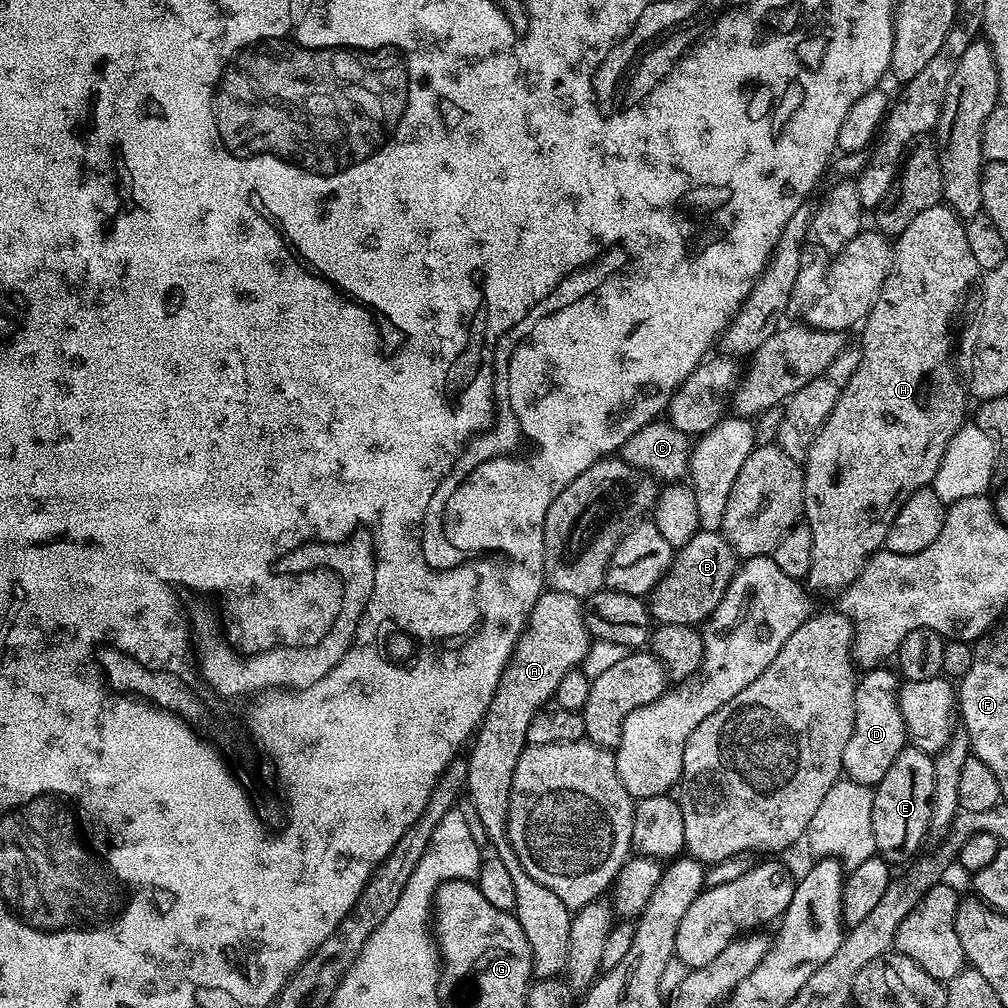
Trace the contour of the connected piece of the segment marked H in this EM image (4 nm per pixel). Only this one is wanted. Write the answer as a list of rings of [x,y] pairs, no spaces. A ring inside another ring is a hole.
[[[943,202],[930,206],[930,210],[922,210],[922,214],[918,214],[918,218],[914,218],[914,222],[910,222],[910,226],[906,226],[906,230],[902,230],[900,235],[895,237],[892,250],[892,268],[884,280],[884,285],[880,288],[874,306],[868,311],[868,317],[862,322],[864,333],[858,340],[858,346],[862,350],[862,363],[858,366],[858,374],[854,374],[854,378],[850,378],[850,382],[846,382],[846,386],[840,390],[840,397],[834,410],[818,430],[818,434],[810,446],[810,454],[804,459],[802,465],[804,470],[804,511],[802,516],[810,526],[810,534],[812,535],[812,557],[806,578],[814,578],[814,582],[818,580],[816,582],[818,586],[824,586],[830,580],[836,580],[836,576],[832,576],[832,574],[828,576],[828,574],[824,574],[824,568],[820,568],[820,566],[824,566],[824,558],[834,560],[834,562],[826,562],[828,566],[832,566],[832,564],[836,566],[836,560],[842,566],[850,566],[848,576],[846,576],[846,568],[842,568],[844,570],[842,580],[858,579],[869,560],[884,548],[884,539],[898,514],[898,510],[919,488],[929,487],[933,483],[935,475],[938,474],[941,466],[938,463],[938,458],[944,458],[942,446],[948,446],[944,426],[948,424],[948,420],[952,420],[950,414],[954,410],[954,406],[950,408],[948,394],[952,392],[950,388],[954,388],[954,382],[957,380],[954,368],[946,368],[946,354],[954,354],[954,338],[952,342],[950,326],[952,319],[956,316],[956,311],[960,308],[960,303],[964,300],[964,295],[968,292],[968,287],[975,282],[976,275],[980,273],[981,268],[978,266],[978,262],[974,262],[970,242],[966,242],[964,220],[953,208],[949,208]]]

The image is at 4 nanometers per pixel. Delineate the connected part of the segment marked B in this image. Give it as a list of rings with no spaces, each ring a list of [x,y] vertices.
[[[696,532],[694,538],[675,553],[668,575],[651,593],[651,603],[664,611],[664,624],[699,625],[702,618],[711,616],[725,603],[729,595],[727,592],[732,588],[732,579],[736,577],[737,567],[736,551],[724,535],[720,532]]]

